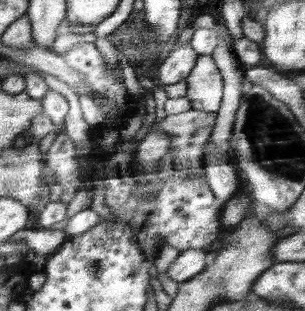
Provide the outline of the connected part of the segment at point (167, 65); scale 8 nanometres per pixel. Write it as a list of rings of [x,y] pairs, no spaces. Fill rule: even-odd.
[[[190,42],[173,48],[173,51],[167,50],[165,55],[165,60],[161,61],[159,67],[159,76],[163,85],[171,85],[186,80],[190,73],[196,70],[200,56]]]

